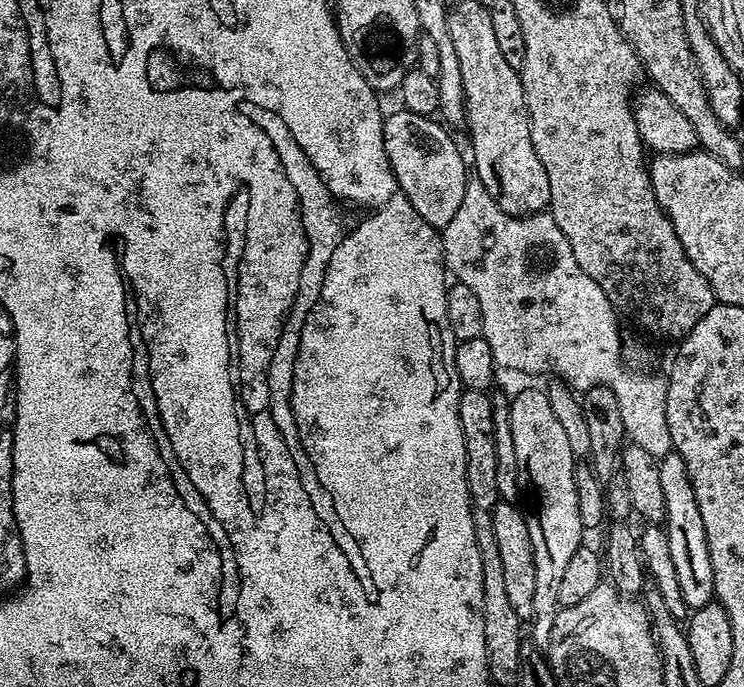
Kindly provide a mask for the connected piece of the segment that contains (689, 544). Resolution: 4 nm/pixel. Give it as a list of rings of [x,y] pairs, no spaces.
[[[675,450],[668,452],[659,461],[658,475],[662,482],[662,495],[666,500],[662,527],[670,542],[670,555],[674,561],[674,570],[678,573],[678,586],[682,586],[682,598],[689,609],[695,610],[714,600],[714,570],[710,566],[706,530],[702,530],[702,514],[698,514],[698,502],[694,498],[694,486],[690,482],[686,462],[682,462]]]

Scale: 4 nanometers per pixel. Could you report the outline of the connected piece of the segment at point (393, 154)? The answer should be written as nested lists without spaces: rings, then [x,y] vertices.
[[[407,110],[399,111],[389,111],[384,117],[386,158],[390,158],[394,178],[398,178],[402,194],[410,198],[410,206],[414,206],[414,210],[418,210],[419,216],[426,218],[432,228],[443,230],[458,211],[462,194],[466,194],[470,168],[465,153],[464,156],[460,153],[459,146],[448,133],[451,131],[439,119]]]

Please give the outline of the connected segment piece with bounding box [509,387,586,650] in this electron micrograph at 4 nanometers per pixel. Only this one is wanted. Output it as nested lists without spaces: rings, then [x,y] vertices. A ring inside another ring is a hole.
[[[543,387],[524,388],[515,397],[511,397],[509,406],[510,432],[514,438],[514,455],[518,457],[518,474],[520,475],[520,491],[522,500],[526,505],[526,515],[530,530],[530,541],[533,543],[535,587],[533,598],[533,614],[530,619],[532,626],[531,643],[544,650],[548,647],[548,639],[554,630],[554,618],[560,613],[558,602],[558,585],[562,582],[562,574],[566,571],[566,565],[570,558],[574,558],[574,550],[582,547],[583,536],[586,530],[582,526],[582,518],[578,514],[578,490],[576,489],[576,465],[577,456],[571,452],[570,441],[566,439],[566,433],[558,418],[554,415],[554,409],[550,407],[550,398]]]

